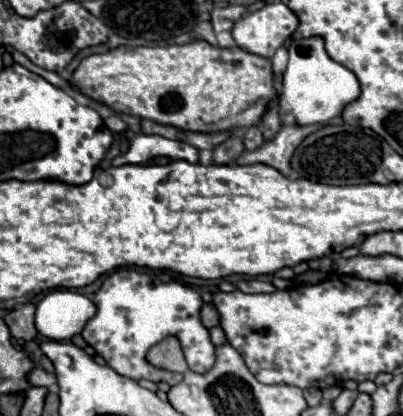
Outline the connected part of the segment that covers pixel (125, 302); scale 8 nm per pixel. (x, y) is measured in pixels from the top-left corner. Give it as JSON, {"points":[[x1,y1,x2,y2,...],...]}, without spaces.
{"points":[[121,268,109,274,99,292,95,294,97,314,87,322,81,336,105,362,119,374,133,380,147,378,151,382,167,382,169,386,181,382,183,374,167,372,147,364,147,352,151,346,161,342,165,336,173,334,183,346,183,354,193,372,207,372,215,362,215,346,209,340,209,330,199,320,199,308,203,304,201,296,177,282,161,282,155,276,137,272,133,268]]}

